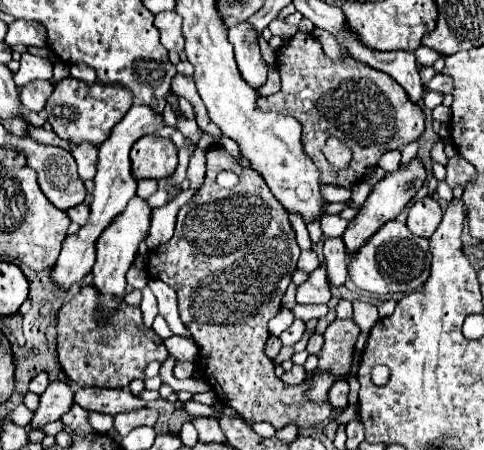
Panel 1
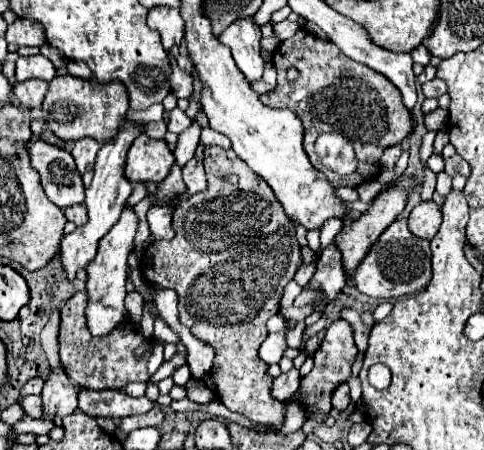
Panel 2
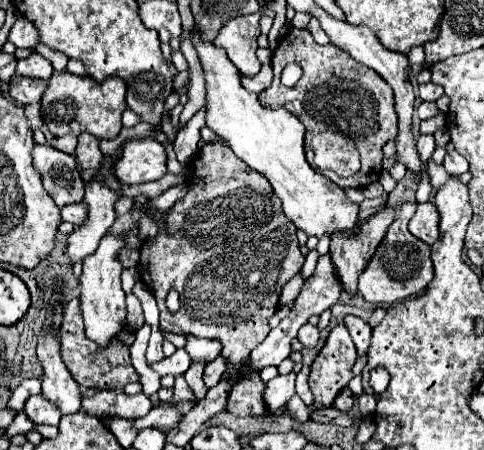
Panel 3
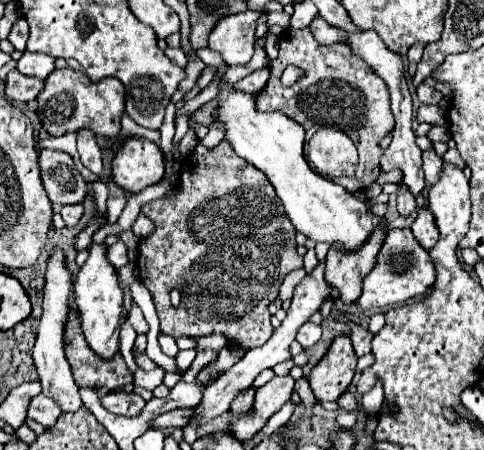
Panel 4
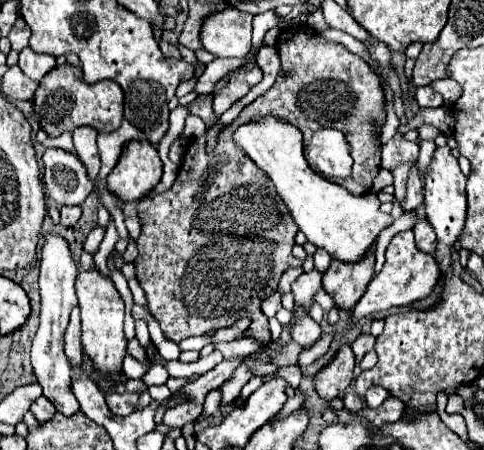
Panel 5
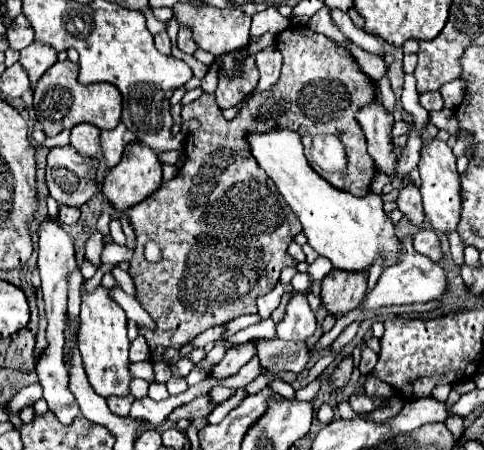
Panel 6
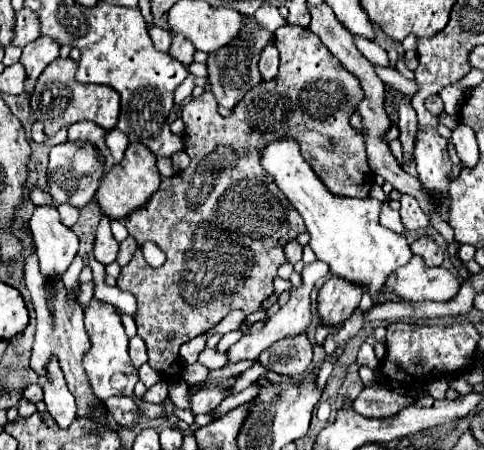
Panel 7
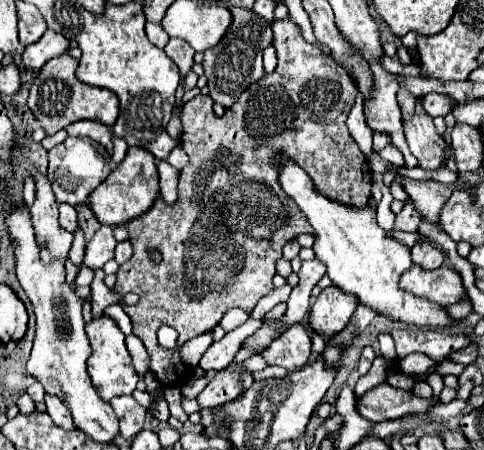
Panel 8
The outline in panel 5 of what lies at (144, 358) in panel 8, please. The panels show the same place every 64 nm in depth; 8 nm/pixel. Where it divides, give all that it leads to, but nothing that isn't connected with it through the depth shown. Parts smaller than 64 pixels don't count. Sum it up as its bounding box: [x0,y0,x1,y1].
[136,320,150,350]

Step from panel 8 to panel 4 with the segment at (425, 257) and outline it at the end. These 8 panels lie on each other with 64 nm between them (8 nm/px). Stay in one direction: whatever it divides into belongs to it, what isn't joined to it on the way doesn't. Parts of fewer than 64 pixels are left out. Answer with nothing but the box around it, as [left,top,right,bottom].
[412,206,438,250]

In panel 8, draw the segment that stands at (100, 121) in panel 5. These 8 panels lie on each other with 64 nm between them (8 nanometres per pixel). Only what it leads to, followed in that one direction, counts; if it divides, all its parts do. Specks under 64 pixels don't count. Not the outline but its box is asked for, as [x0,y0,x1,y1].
[28,54,118,134]

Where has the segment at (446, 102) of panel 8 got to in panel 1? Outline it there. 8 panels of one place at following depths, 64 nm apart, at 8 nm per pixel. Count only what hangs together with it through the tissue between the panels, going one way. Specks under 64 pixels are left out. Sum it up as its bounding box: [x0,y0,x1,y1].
[426,74,452,94]

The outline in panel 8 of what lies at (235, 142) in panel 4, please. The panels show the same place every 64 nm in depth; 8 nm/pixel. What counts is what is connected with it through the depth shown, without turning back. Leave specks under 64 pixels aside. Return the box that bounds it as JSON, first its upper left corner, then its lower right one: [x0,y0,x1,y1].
[274,154,458,328]

